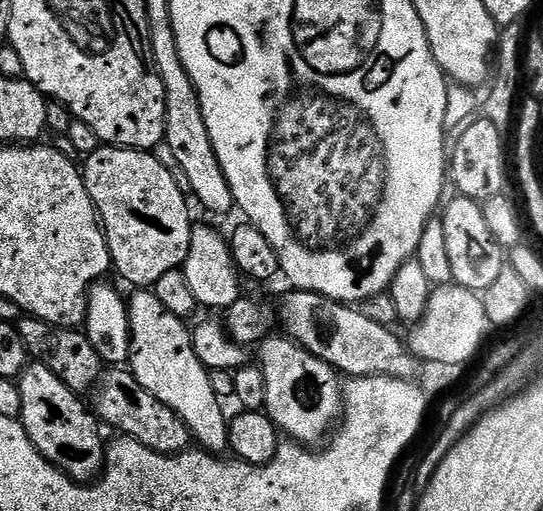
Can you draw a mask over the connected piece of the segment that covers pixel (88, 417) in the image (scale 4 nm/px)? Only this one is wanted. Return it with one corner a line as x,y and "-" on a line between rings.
36,363
26,364
16,382
22,399
19,420
31,443
71,480
89,483
100,478
105,468
107,445
101,442
102,426
90,406
86,402
85,406
81,402
84,400
64,385
55,371
47,371
47,367

